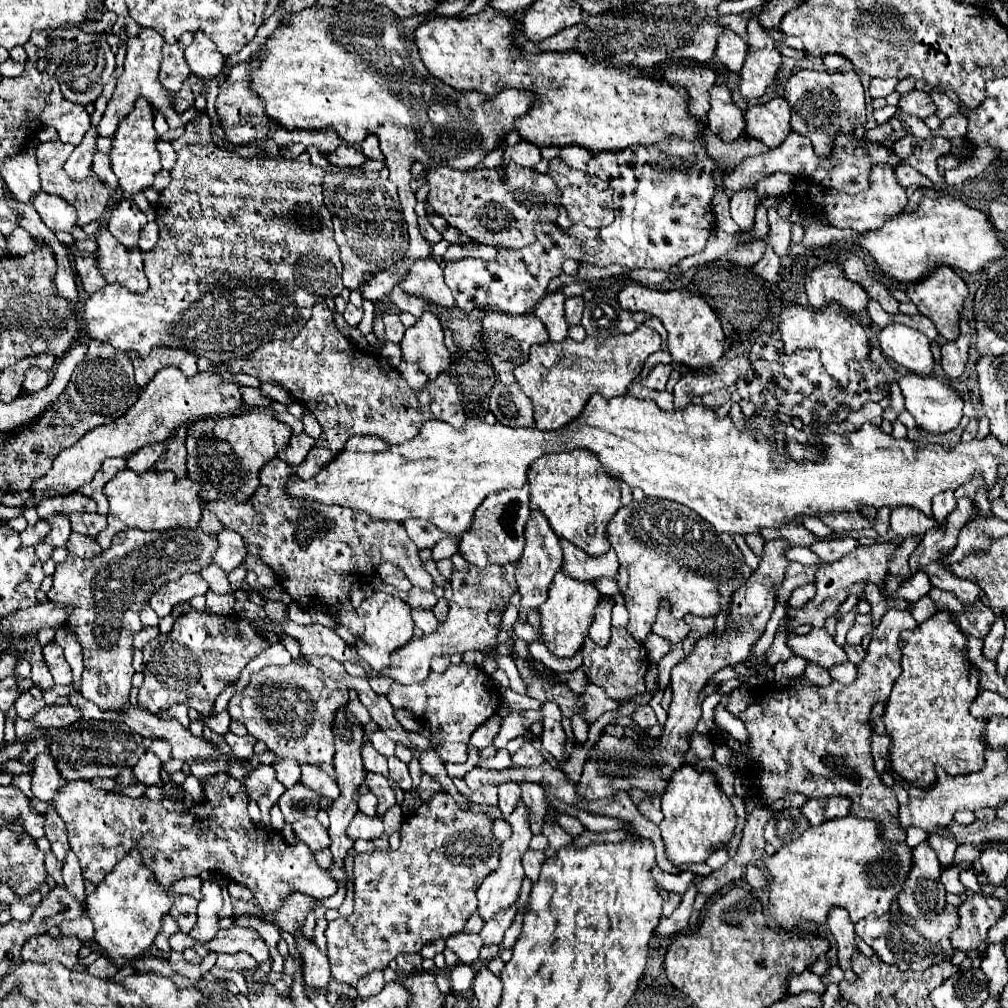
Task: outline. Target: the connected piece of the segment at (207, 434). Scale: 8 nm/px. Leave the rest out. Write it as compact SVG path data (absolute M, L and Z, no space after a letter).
M245 411L231 417L195 421L187 433L187 475L203 483L201 501L247 501L259 487L261 467L287 447L291 435L291 427L277 421L271 411Z

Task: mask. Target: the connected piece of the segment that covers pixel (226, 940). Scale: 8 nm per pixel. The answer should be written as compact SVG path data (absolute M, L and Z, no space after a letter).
M231 927L227 931L219 931L211 941L205 943L205 947L217 953L245 951L257 963L263 963L269 959L269 955L265 955L265 941L251 927Z

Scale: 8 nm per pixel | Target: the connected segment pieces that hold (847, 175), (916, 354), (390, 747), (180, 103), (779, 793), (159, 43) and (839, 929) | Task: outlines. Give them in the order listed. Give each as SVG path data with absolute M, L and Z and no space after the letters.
M837 135L835 139L835 149L833 149L833 155L837 157L837 165L833 171L825 171L825 169L817 169L815 175L811 175L811 179L815 183L819 183L821 187L827 187L827 189L837 189L837 191L843 191L843 193L849 193L849 195L855 195L855 193L861 193L861 191L867 191L871 187L871 169L879 163L887 163L891 167L897 167L903 163L901 157L897 157L895 153L887 153L887 149L879 143L863 143L861 139L855 139L853 135Z
M889 323L879 333L879 345L887 357L911 373L931 375L933 355L929 339L921 331L901 323Z
M375 731L375 733L371 733L371 743L373 743L373 747L379 751L379 753L383 753L385 757L391 757L393 753L395 753L395 743L385 735L385 733L379 733L379 731Z
M185 81L183 83L183 89L177 93L175 97L175 111L177 113L183 113L187 109L193 107L195 97L193 97L193 91L191 91L191 81Z
M911 609L887 611L875 631L875 637L869 643L867 657L857 667L859 669L857 679L851 685L841 685L841 683L833 681L827 687L819 687L819 685L811 683L807 677L799 677L799 681L795 681L793 685L787 685L783 689L773 689L773 687L765 687L765 685L753 689L753 701L741 713L741 721L747 727L749 741L741 743L741 741L733 739L727 731L721 731L721 729L719 729L719 733L723 735L725 745L733 753L745 755L745 767L741 769L743 779L749 785L749 793L759 799L761 807L769 807L777 799L791 795L791 793L803 793L807 797L847 795L853 799L851 813L855 817L883 821L883 837L887 837L887 841L905 841L905 829L899 823L899 803L897 803L895 791L881 781L879 773L873 767L873 757L869 751L871 737L873 737L873 729L869 723L869 711L875 703L887 701L891 687L901 673L899 647L897 647L899 635L901 635L901 631L915 629L915 627L917 627L917 621L911 615Z
M141 29L141 33L133 39L127 39L127 59L125 59L125 73L119 77L115 93L105 109L105 115L99 123L99 135L101 137L113 137L119 121L131 111L131 105L137 101L137 97L145 97L157 111L165 113L167 119L173 121L175 111L171 107L171 97L167 91L161 87L157 75L159 75L159 63L161 63L161 47L163 47L163 37L155 33L155 29Z
M831 907L829 909L829 917L827 917L827 925L831 935L837 941L837 957L839 957L839 967L841 969L849 969L851 963L851 955L857 949L855 945L855 931L853 931L853 923L849 919L849 913L843 907Z

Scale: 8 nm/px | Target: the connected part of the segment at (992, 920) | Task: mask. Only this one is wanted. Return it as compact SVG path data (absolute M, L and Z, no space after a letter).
M975 893L971 897L967 897L961 905L959 905L959 929L951 935L951 943L955 949L961 949L961 951L969 951L969 949L975 949L975 951L981 951L985 953L985 939L987 939L987 931L991 925L997 923L997 919L1005 913L1005 905L999 901L999 899L993 899L993 897L987 897L987 895L981 895L981 893Z

